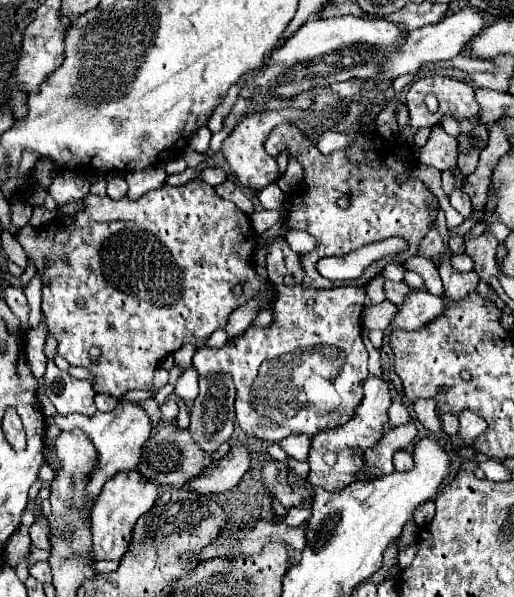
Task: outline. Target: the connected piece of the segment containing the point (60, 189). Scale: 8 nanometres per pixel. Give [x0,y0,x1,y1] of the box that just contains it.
[47,172,89,206]

